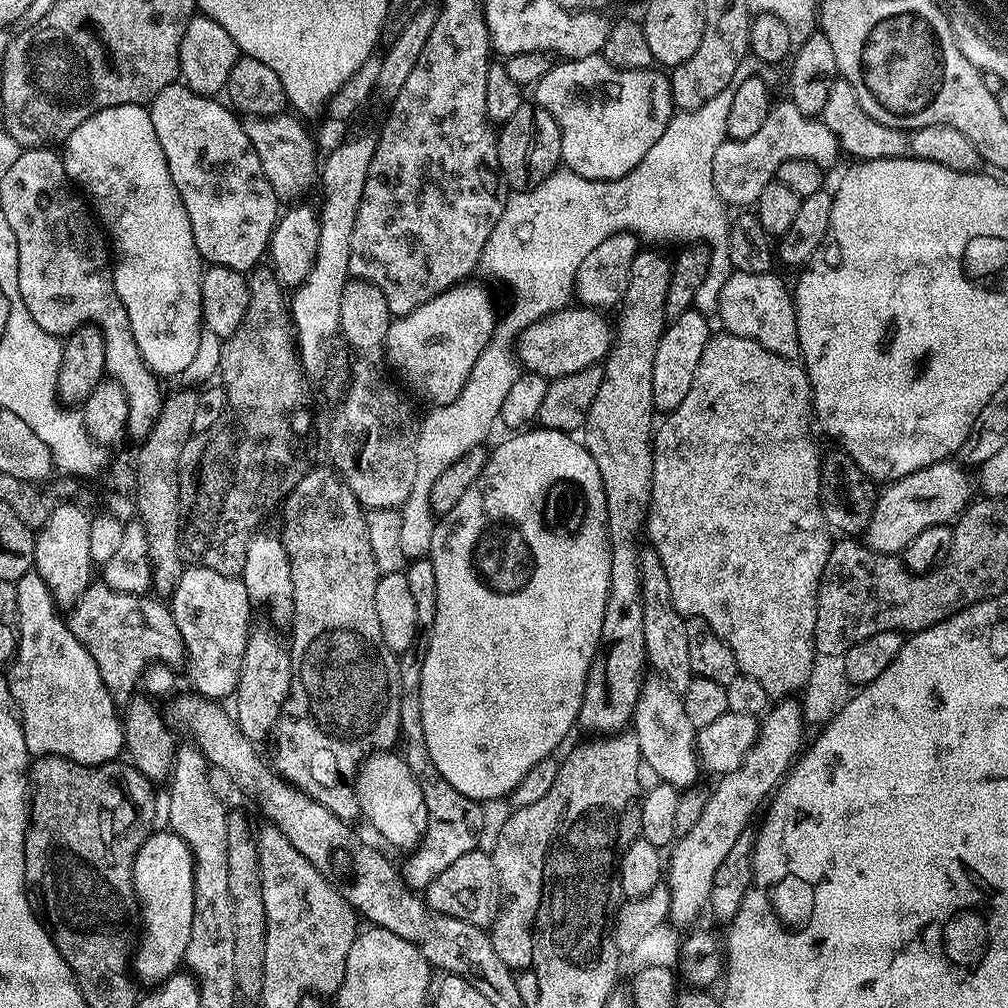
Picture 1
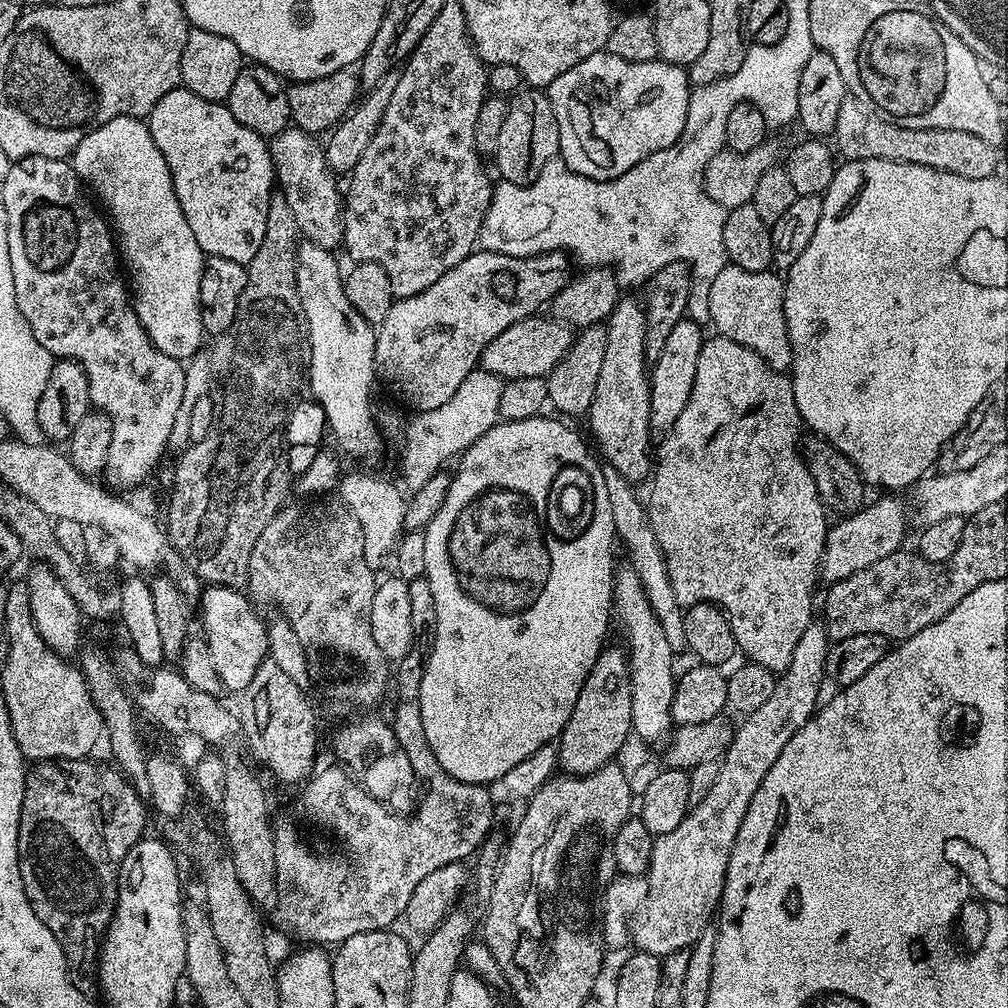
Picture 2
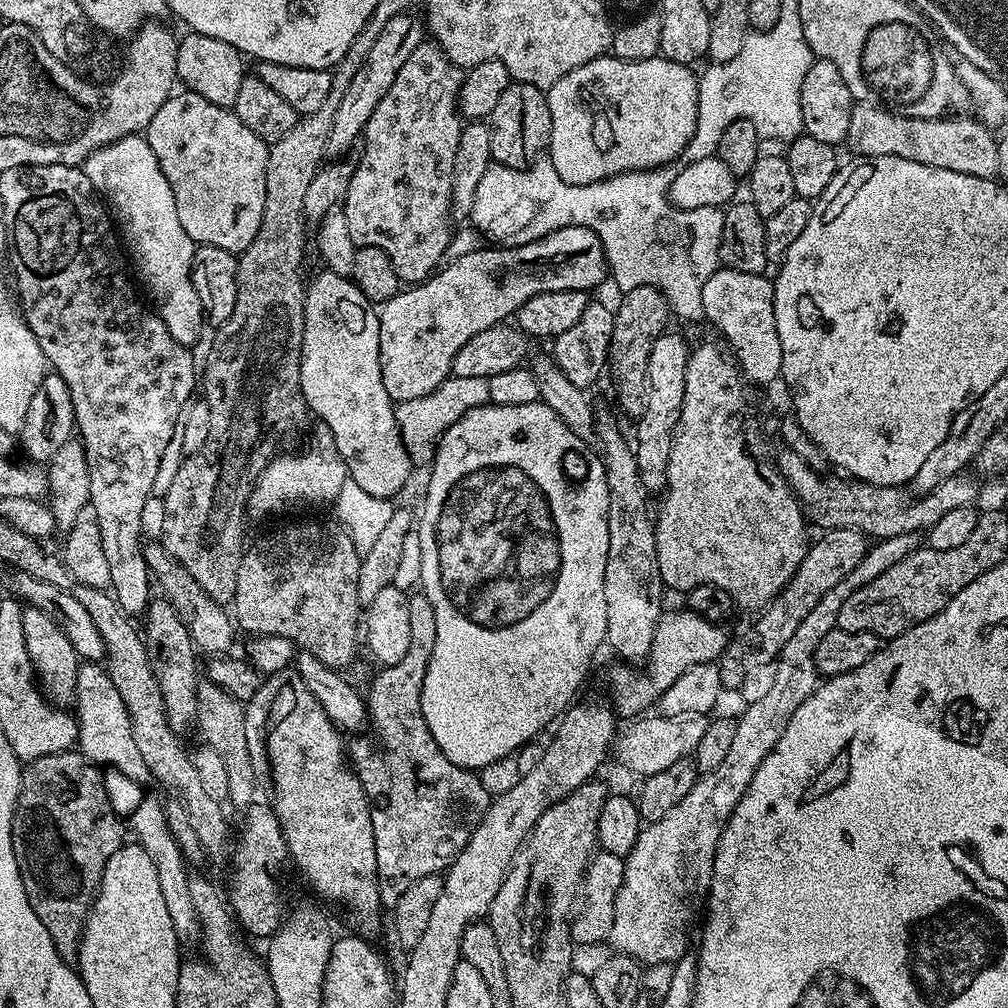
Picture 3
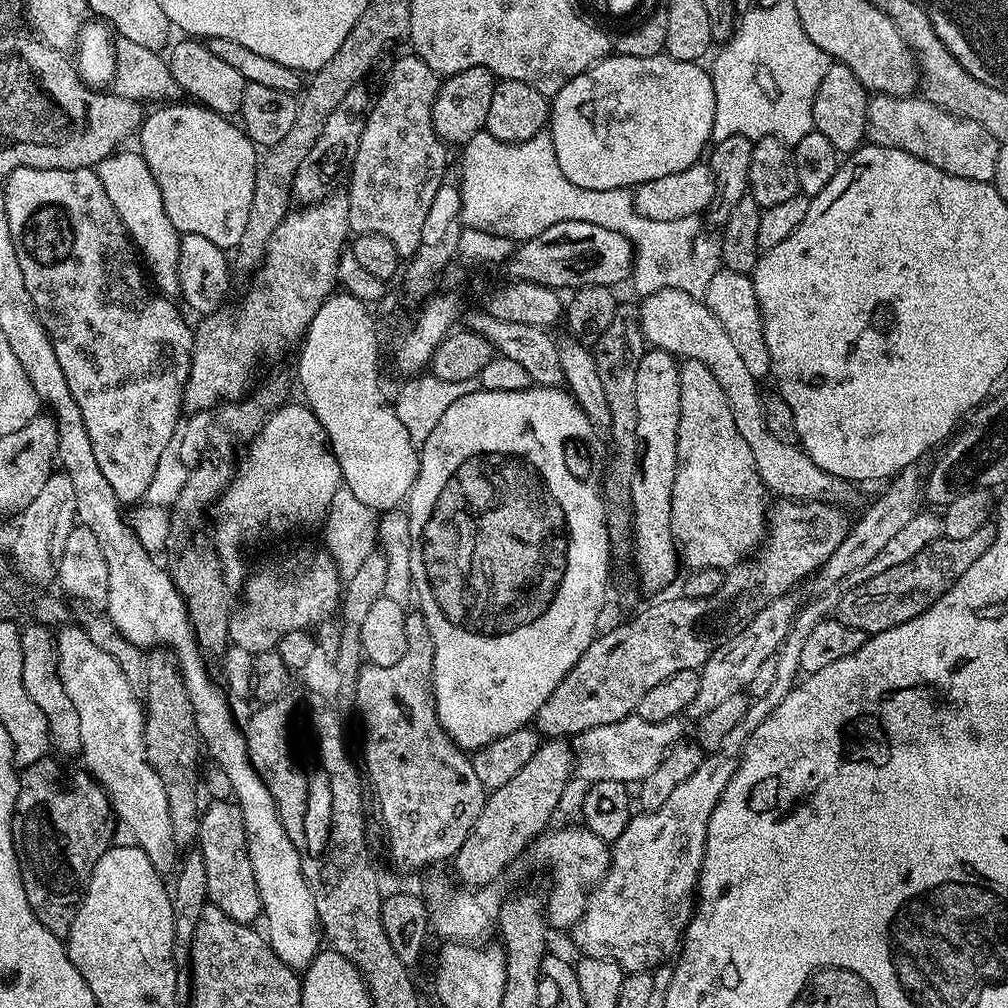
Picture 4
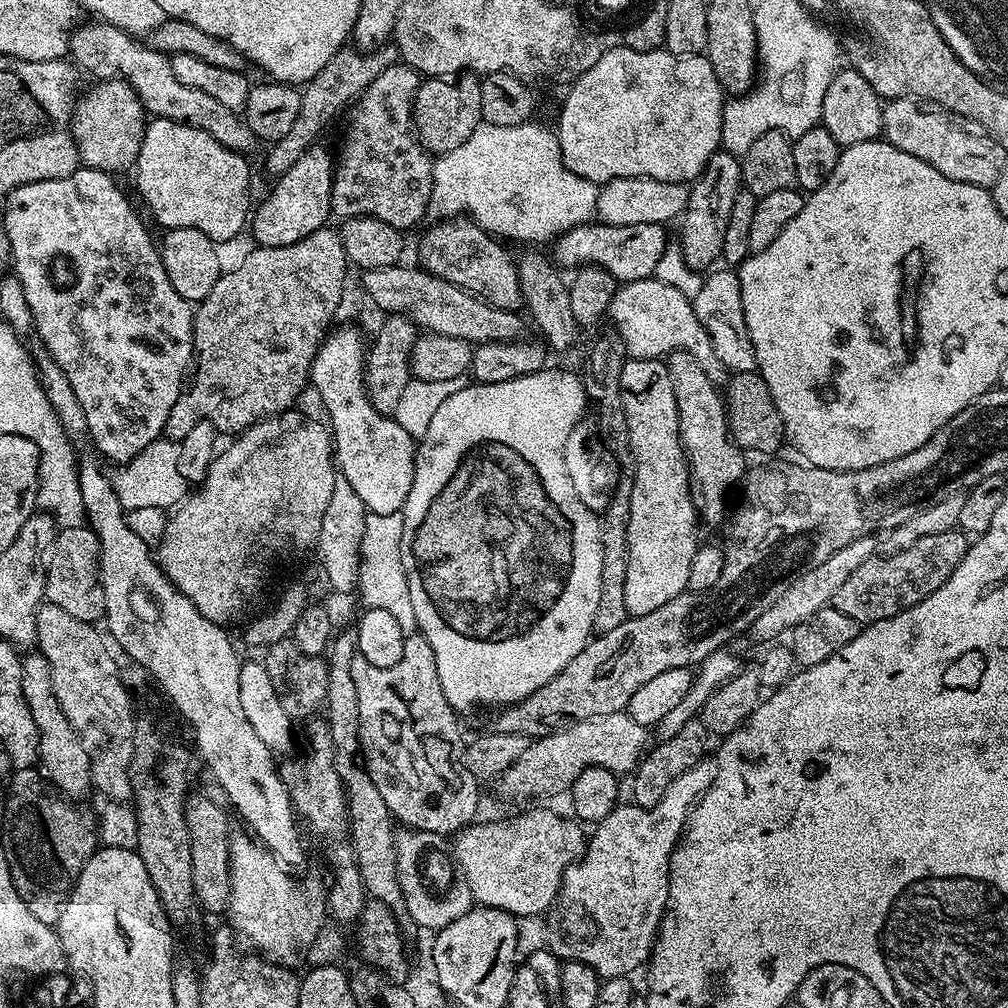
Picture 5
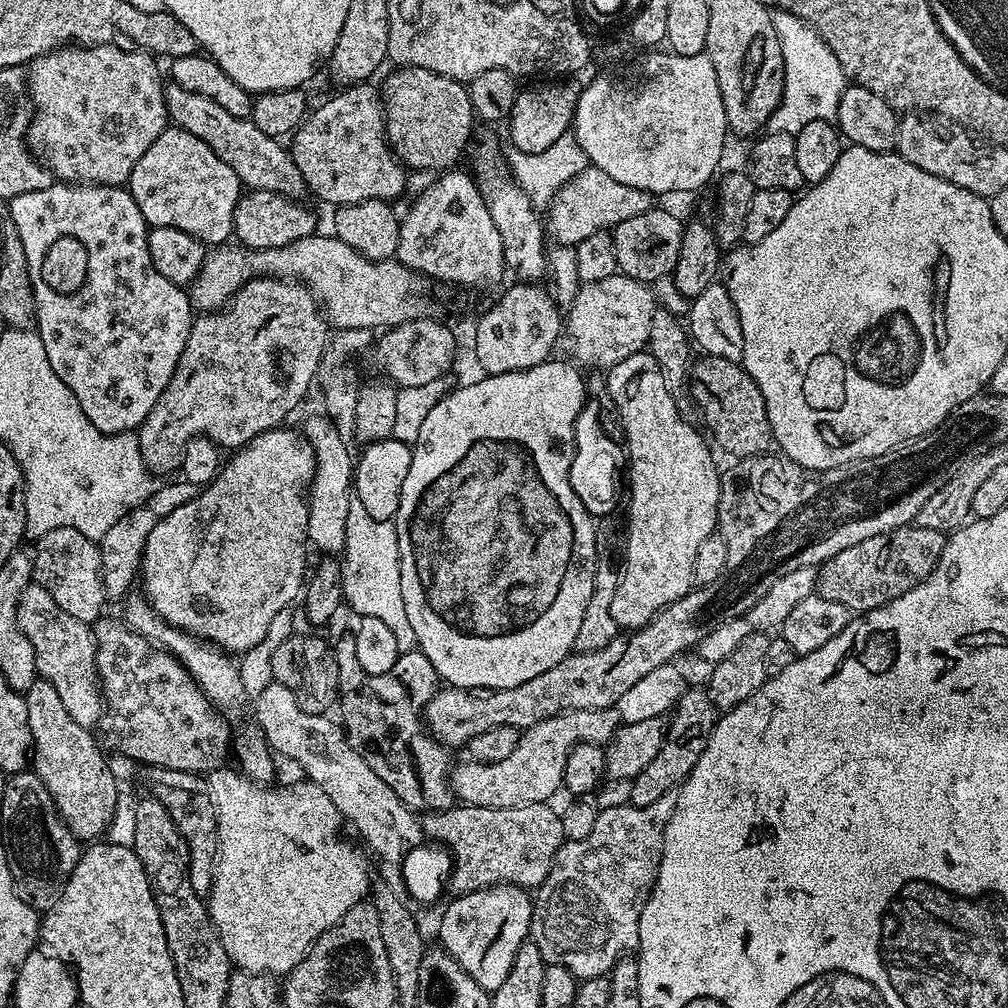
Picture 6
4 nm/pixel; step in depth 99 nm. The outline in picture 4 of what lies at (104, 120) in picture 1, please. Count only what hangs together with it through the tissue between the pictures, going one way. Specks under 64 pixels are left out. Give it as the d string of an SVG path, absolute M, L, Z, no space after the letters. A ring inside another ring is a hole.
M136 150L124 151L113 152L98 166L102 190L106 190L106 198L114 202L114 210L118 210L118 216L122 218L137 253L142 257L143 267L151 283L163 295L169 298L179 297L178 254L181 233L176 231L174 222L166 218L166 210L162 206L162 190L158 190L158 182L154 182L154 174L150 166L146 166L144 157Z

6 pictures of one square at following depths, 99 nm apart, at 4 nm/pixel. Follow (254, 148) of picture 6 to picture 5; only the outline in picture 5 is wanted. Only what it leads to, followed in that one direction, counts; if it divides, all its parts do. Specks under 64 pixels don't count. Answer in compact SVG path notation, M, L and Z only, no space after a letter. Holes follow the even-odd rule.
M94 22L96 24L79 25L72 31L72 37L69 40L69 53L73 65L81 71L86 70L92 74L93 79L101 80L114 78L120 75L124 77L131 87L138 94L140 101L143 102L145 111L157 119L182 122L183 124L194 126L206 130L211 137L218 139L228 149L246 152L252 144L255 145L256 139L248 125L237 114L226 109L222 102L215 101L210 94L203 93L192 86L185 86L179 82L174 75L171 59L160 51L154 50L147 43L140 43L131 33L122 31L121 28L114 27L113 24L103 22Z

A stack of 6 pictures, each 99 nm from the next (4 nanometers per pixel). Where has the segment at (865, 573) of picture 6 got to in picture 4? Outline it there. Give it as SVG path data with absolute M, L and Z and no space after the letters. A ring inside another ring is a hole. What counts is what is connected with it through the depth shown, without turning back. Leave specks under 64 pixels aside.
M989 522L978 530L978 534L970 534L970 538L957 540L936 540L922 554L914 554L910 562L902 562L902 566L894 566L886 570L886 574L878 574L878 578L870 578L870 582L862 582L856 588L847 589L841 595L834 616L846 626L854 626L854 630L862 630L865 634L890 630L894 626L902 626L902 622L910 622L910 618L918 618L942 594L946 594L990 550L996 537L996 525Z

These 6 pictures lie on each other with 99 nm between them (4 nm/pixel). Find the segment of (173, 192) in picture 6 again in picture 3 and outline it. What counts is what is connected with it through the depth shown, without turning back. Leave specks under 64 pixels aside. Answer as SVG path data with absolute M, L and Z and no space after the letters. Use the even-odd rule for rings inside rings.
M187 90L168 97L162 110L154 114L154 122L150 122L146 130L146 139L150 150L154 150L154 158L158 158L158 166L162 166L162 174L166 174L166 182L170 182L170 190L174 190L182 230L190 234L197 246L218 246L233 254L244 252L246 246L254 242L258 226L262 226L269 145L258 138L254 130L249 130L233 109L214 106L214 102L206 102L206 98Z

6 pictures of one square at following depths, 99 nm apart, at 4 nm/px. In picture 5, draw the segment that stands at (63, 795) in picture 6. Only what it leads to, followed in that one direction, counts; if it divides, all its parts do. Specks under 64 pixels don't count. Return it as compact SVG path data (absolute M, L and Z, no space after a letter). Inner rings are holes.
M39 650L29 651L22 659L22 694L26 698L26 706L30 706L30 714L34 714L34 726L38 726L40 731L39 763L44 764L43 771L47 779L69 798L91 793L90 758L74 726L70 726L66 714L62 714L58 698L54 698L54 682L50 682L50 662L46 662Z

